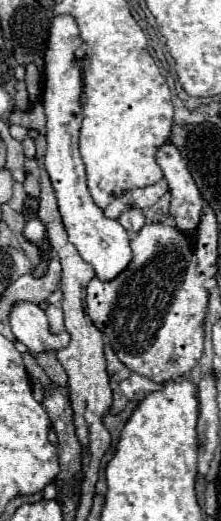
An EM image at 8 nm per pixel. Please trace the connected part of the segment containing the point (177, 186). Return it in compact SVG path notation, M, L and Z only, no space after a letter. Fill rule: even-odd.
M169 140L157 148L157 164L163 170L163 176L169 182L171 192L171 216L175 218L175 226L183 232L191 232L197 228L201 218L203 198L189 174L185 160L181 158L177 146Z

